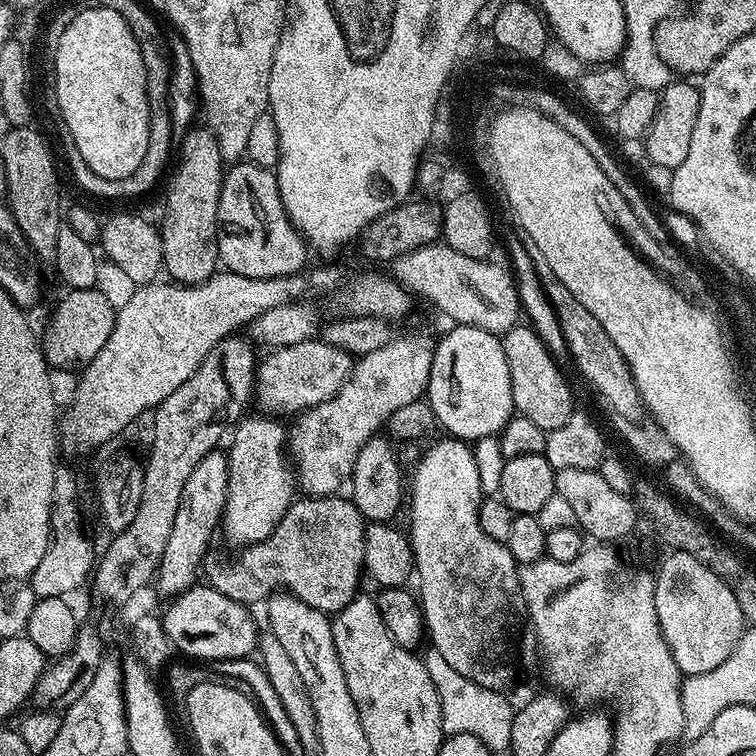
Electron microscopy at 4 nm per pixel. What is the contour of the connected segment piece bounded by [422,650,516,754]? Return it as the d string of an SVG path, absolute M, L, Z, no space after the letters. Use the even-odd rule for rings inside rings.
M435 650L423 653L422 659L430 674L430 682L434 682L434 690L438 692L440 717L445 733L449 736L456 734L472 734L482 742L493 754L507 753L512 746L510 730L514 730L516 708L507 700L504 692L495 692L486 686L478 686L478 682L467 680L450 662L442 658Z

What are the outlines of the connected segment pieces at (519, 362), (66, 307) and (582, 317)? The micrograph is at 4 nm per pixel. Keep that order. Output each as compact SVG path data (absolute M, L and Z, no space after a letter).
M517 323L515 328L503 333L502 343L504 345L504 353L506 354L506 362L510 366L510 386L512 387L512 407L517 413L526 418L530 418L530 422L534 422L534 426L538 426L544 433L550 433L558 426L562 426L562 422L566 422L573 414L574 405L572 405L572 388L568 385L566 377L560 373L557 357L553 356L550 349L543 344L542 338L527 323Z
M99 287L73 288L65 291L65 296L56 304L48 325L42 332L42 347L49 365L56 368L76 368L88 364L106 346L110 330L114 330L117 305Z
M520 232L519 235L522 245L533 259L534 269L553 306L554 314L557 315L557 320L561 324L567 355L576 363L577 370L582 374L581 377L585 381L596 380L591 391L597 397L604 392L599 399L605 405L609 404L622 419L636 420L640 415L645 415L644 402L640 398L640 391L634 382L630 366L626 358L622 358L622 350L618 350L618 346L614 346L614 341L610 339L610 334L602 330L602 322L598 322L598 318L594 318L594 314L590 314L590 310L586 310L586 306L582 306L582 302L578 302L578 298L574 298L574 294L570 294L570 290L566 290L562 282L558 282L558 278L554 278L554 270L550 270L550 262L546 262L546 257L542 254L542 249L534 243L534 238L530 238L530 234L525 232Z

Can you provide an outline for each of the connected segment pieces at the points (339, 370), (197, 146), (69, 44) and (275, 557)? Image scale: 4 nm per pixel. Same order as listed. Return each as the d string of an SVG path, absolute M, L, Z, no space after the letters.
M319 338L298 342L289 348L277 348L265 356L268 357L259 361L256 370L254 400L268 414L299 414L334 398L334 394L338 394L340 387L348 381L354 363L353 357L343 348L330 346Z
M192 126L178 145L180 165L168 184L168 193L164 196L164 221L159 221L160 241L164 255L165 273L169 272L171 279L179 285L196 285L206 283L218 271L220 255L218 254L218 238L216 237L216 219L218 218L218 198L222 190L222 182L226 171L226 161L218 150L214 134L207 127Z
M97 6L97 8L88 8L85 12L77 11L72 17L70 26L66 26L60 39L55 41L54 48L56 48L56 87L54 87L54 93L57 98L57 105L60 107L58 116L60 120L64 119L64 128L68 131L73 146L76 147L74 149L75 155L81 156L86 162L86 166L90 166L90 170L102 178L107 180L130 178L130 174L134 174L134 170L138 170L138 166L142 166L142 158L146 158L146 146L150 142L150 110L148 109L146 70L140 53L140 41L136 39L130 26L126 26L126 18L122 18L122 14L103 6Z
M337 494L334 496L308 496L307 498L296 498L293 499L291 506L286 510L286 514L278 522L278 526L264 539L262 542L257 544L250 544L239 549L240 552L237 556L219 556L215 550L209 551L206 559L202 565L203 571L208 572L207 583L213 588L217 588L222 594L226 594L226 598L230 598L234 602L245 606L253 606L263 601L265 598L281 591L290 592L293 596L298 597L302 602L306 602L306 606L314 606L314 610L323 612L325 614L335 614L358 594L358 589L356 588L360 584L360 575L363 577L365 575L366 569L364 566L364 529L366 527L366 521L364 515L362 515L359 510L352 504L351 499L347 495Z

